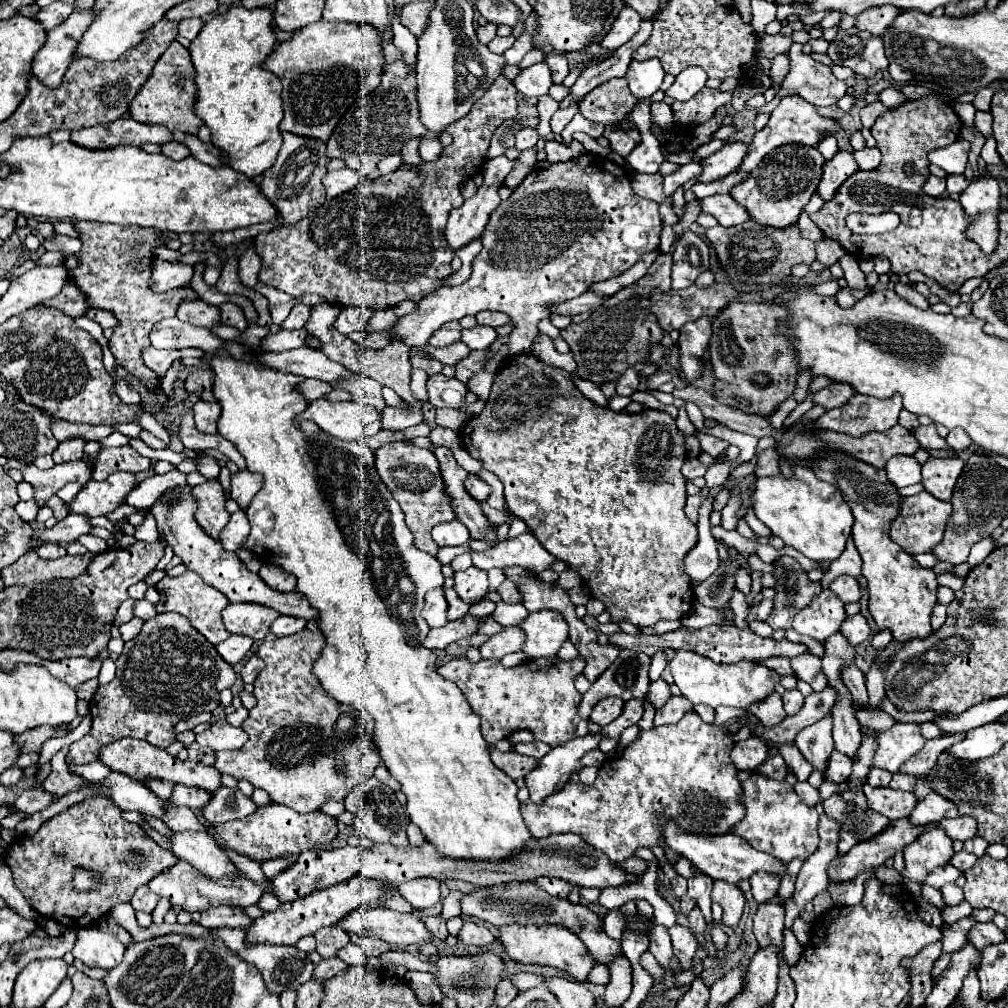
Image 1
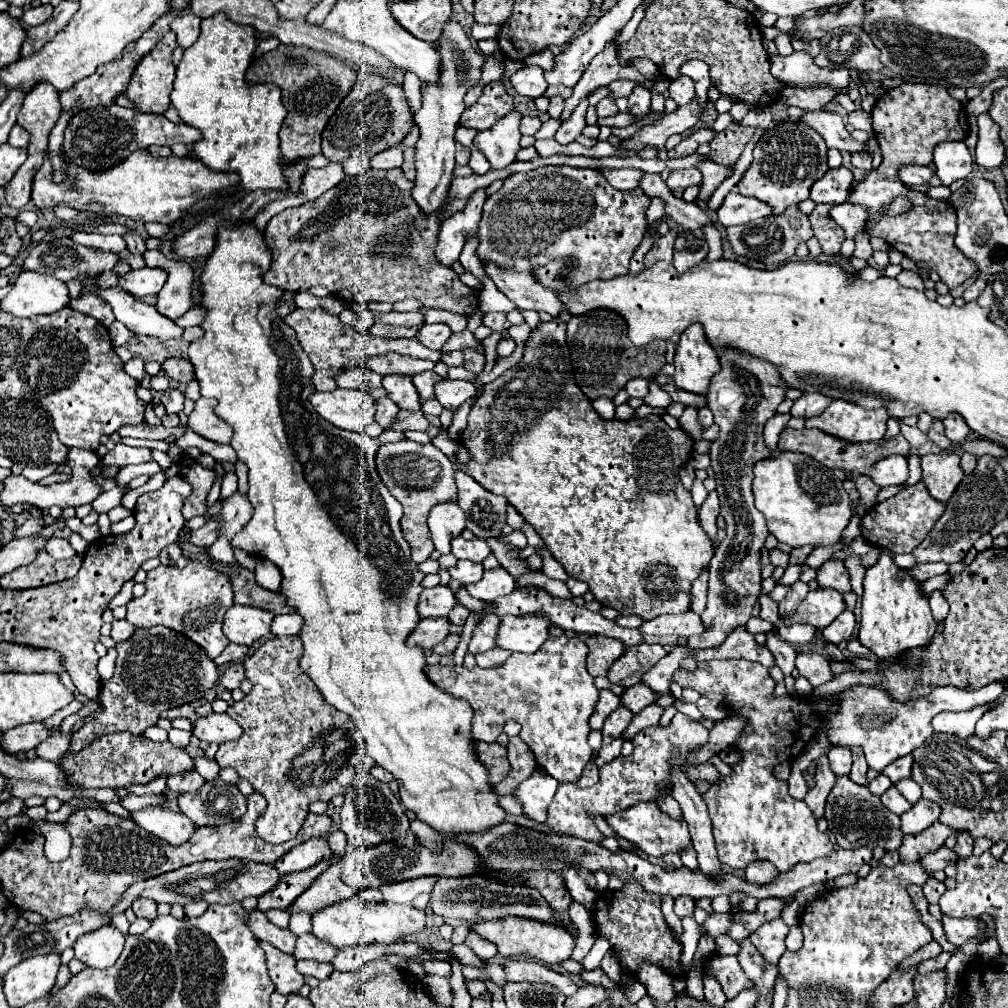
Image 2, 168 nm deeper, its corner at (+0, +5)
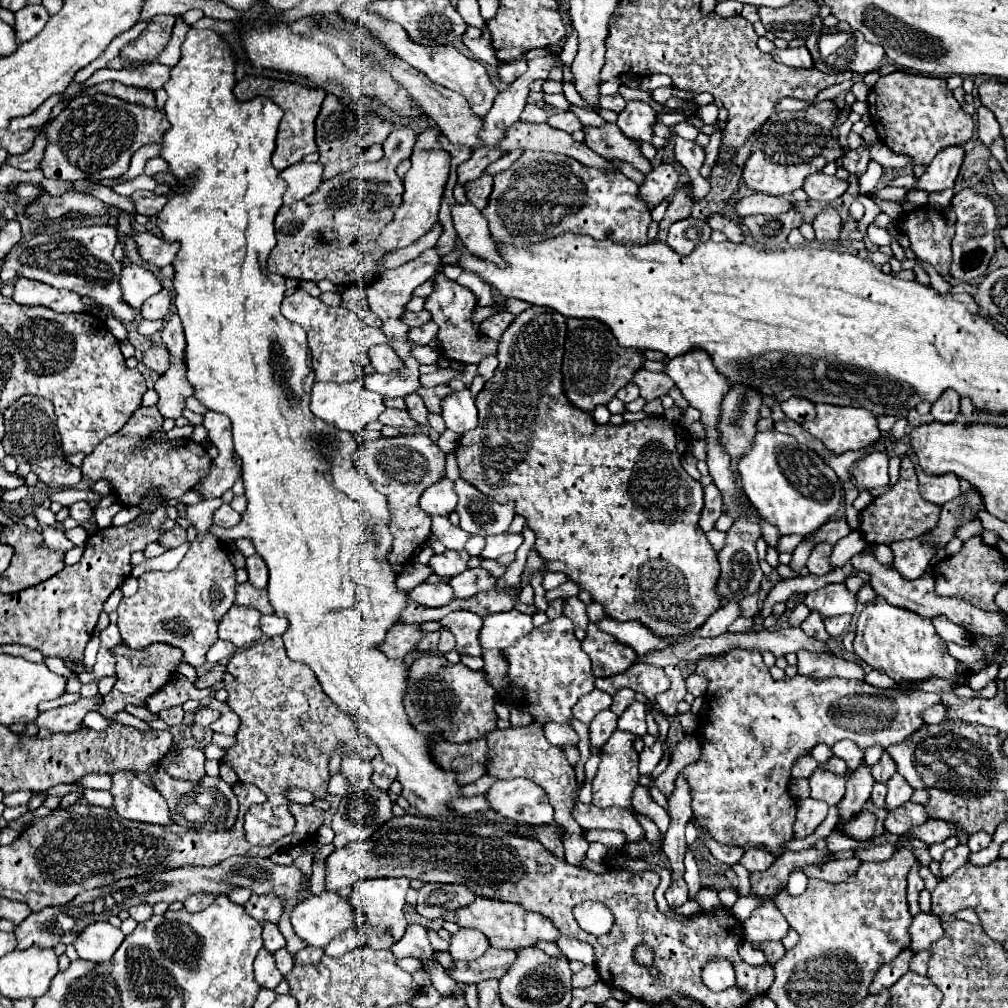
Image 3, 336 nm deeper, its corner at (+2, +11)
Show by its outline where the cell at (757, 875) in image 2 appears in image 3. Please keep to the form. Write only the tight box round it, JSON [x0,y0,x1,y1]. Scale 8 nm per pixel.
[740,850,776,872]

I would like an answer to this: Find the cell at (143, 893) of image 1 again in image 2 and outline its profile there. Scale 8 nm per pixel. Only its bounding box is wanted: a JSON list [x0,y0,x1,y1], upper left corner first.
[132,898,156,920]

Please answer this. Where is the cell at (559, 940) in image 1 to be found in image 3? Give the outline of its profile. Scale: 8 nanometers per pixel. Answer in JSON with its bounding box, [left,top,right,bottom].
[444,898,560,950]

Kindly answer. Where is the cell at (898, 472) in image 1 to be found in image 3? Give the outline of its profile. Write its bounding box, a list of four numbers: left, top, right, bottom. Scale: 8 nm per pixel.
[852,452,890,488]

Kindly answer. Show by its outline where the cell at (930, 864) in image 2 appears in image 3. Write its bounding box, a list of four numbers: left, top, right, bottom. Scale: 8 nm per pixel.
[908,860,924,916]

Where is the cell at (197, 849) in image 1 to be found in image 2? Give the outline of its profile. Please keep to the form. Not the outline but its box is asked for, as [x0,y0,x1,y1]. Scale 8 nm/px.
[132,806,196,844]

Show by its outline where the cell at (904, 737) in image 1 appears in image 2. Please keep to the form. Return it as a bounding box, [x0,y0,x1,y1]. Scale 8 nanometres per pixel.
[674,658,1004,872]

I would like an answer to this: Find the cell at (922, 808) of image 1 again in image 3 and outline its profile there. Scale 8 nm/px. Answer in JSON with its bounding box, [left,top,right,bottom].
[884,802,928,836]

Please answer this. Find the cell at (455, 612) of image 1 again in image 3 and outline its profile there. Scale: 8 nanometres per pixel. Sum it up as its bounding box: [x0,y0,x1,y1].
[438,628,454,654]

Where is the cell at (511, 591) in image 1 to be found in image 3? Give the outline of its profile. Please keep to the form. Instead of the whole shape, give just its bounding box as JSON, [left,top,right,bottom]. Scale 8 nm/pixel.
[450,568,498,598]

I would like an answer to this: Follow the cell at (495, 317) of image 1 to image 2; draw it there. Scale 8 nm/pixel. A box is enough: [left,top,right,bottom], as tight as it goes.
[484,312,510,332]

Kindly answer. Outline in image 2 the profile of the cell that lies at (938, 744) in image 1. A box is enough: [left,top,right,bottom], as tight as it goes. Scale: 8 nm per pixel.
[882,756,912,784]

